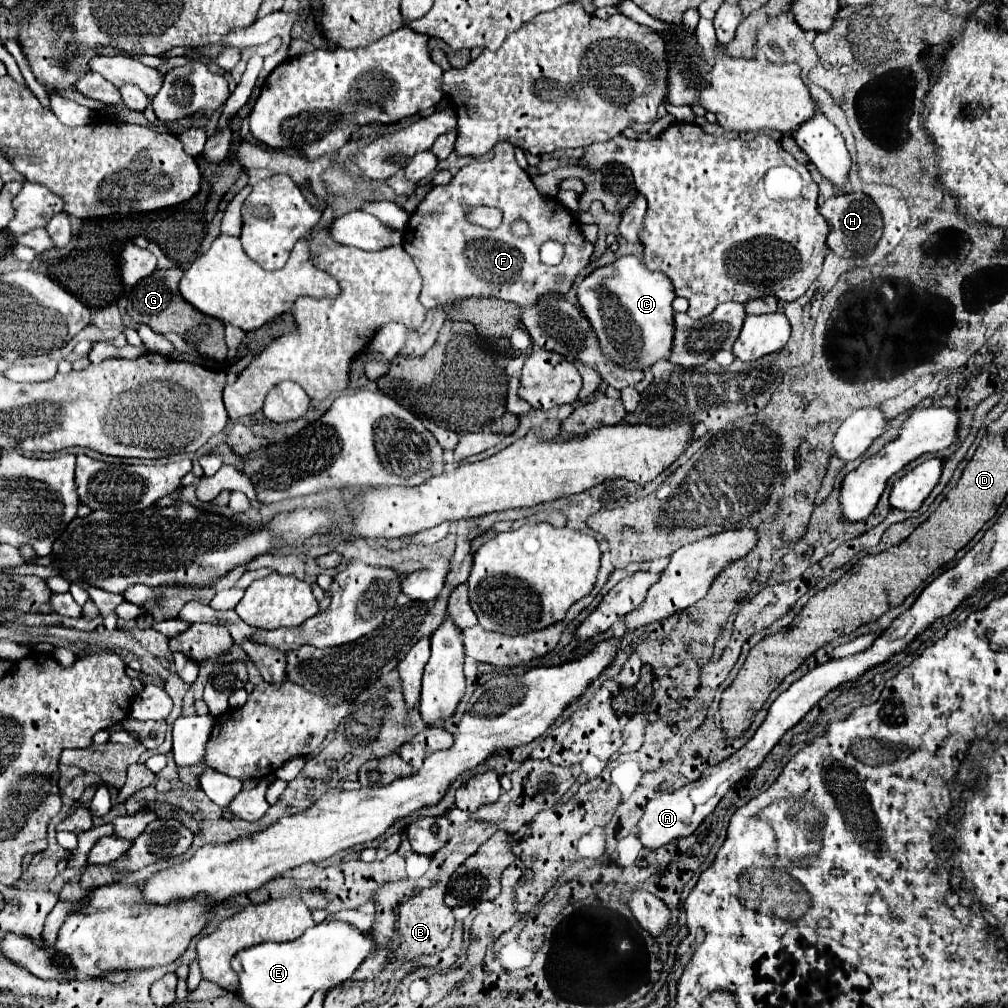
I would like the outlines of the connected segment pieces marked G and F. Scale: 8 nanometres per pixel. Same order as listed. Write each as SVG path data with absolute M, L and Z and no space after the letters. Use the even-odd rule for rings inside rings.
M173 267L173 269L157 269L153 271L147 279L139 281L127 295L127 315L135 321L135 323L145 323L149 325L155 333L177 333L181 337L185 337L187 343L191 343L195 347L195 351L199 351L201 355L207 355L215 361L223 361L227 355L227 345L225 345L225 335L223 335L223 323L217 321L215 317L197 313L197 309L193 309L189 303L181 301L179 297L179 279L181 279L181 269Z
M499 143L495 147L495 157L489 161L473 161L471 165L459 169L459 173L451 179L447 185L433 187L427 197L421 201L419 209L411 215L407 229L405 229L405 241L403 247L411 255L413 263L417 265L421 277L423 277L423 289L421 289L421 303L431 309L443 303L451 303L455 299L467 299L467 297L497 297L503 301L517 303L521 307L533 305L539 295L547 291L555 293L567 293L573 285L575 275L589 263L589 257L593 253L593 245L585 241L579 233L577 219L559 203L559 199L547 199L539 197L537 189L533 187L529 175L517 165L513 155L511 143ZM475 207L497 207L503 209L503 223L497 229L485 229L471 221L467 221L467 211ZM513 219L525 219L531 223L531 235L529 237L513 237L509 231L509 225ZM545 241L559 241L565 247L565 257L559 265L549 267L541 263L539 259L539 247Z

